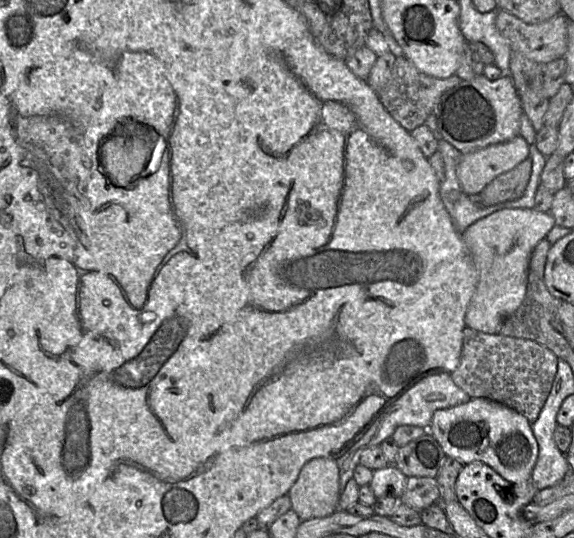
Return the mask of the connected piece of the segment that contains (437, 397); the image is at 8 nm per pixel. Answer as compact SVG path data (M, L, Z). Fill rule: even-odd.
M435 373L426 376L401 394L395 401L387 404L376 416L365 434L356 441L342 456L336 459L339 468L340 494L347 482L353 478L353 473L361 455L368 449L379 446L386 438L402 425L420 426L428 429L436 410L451 408L466 403L471 398L452 380L449 373Z

